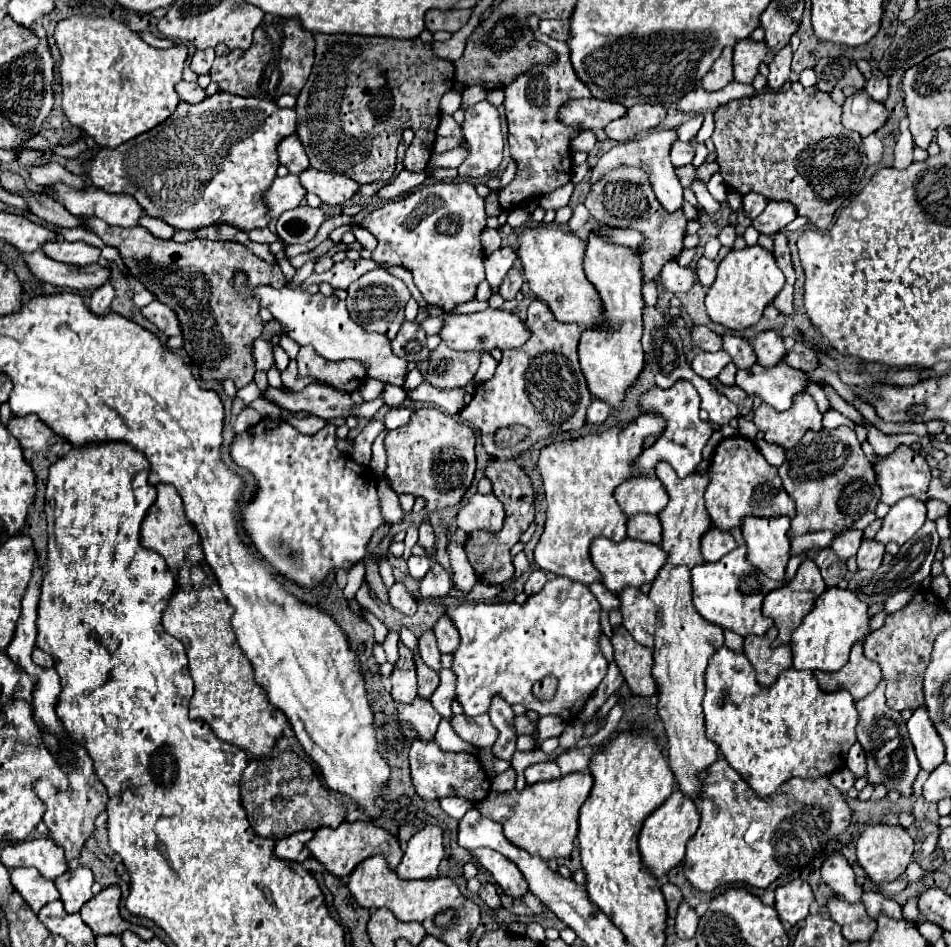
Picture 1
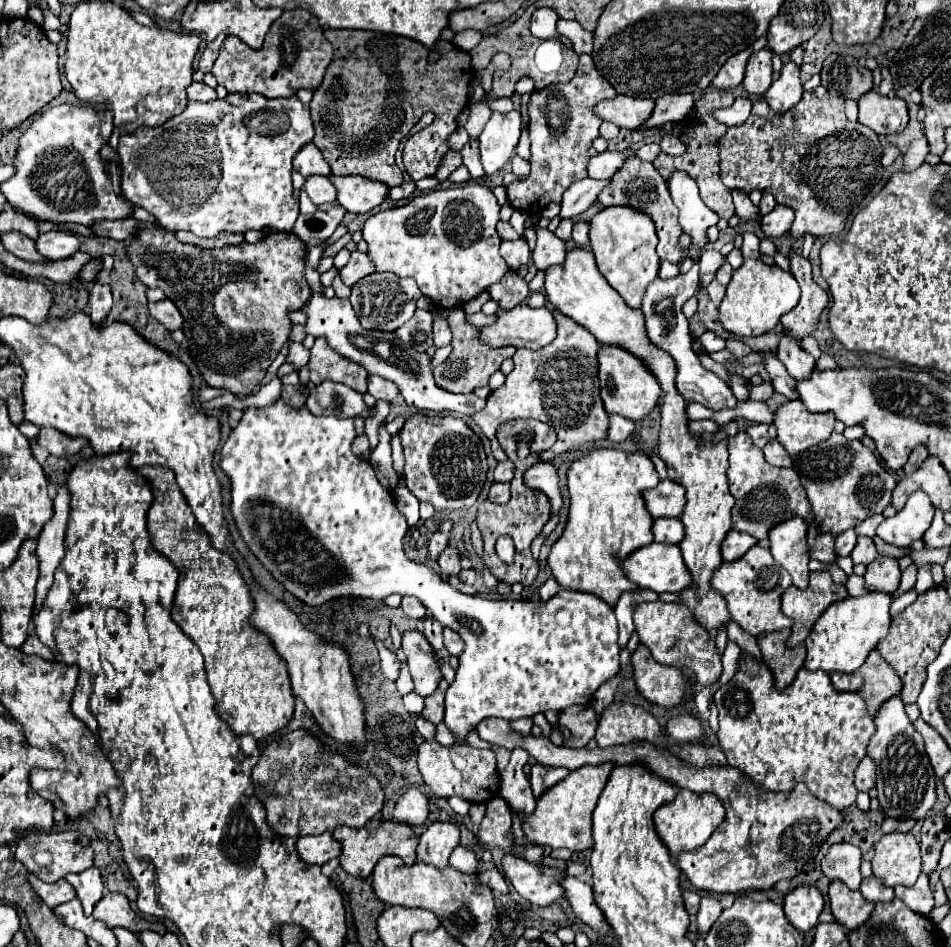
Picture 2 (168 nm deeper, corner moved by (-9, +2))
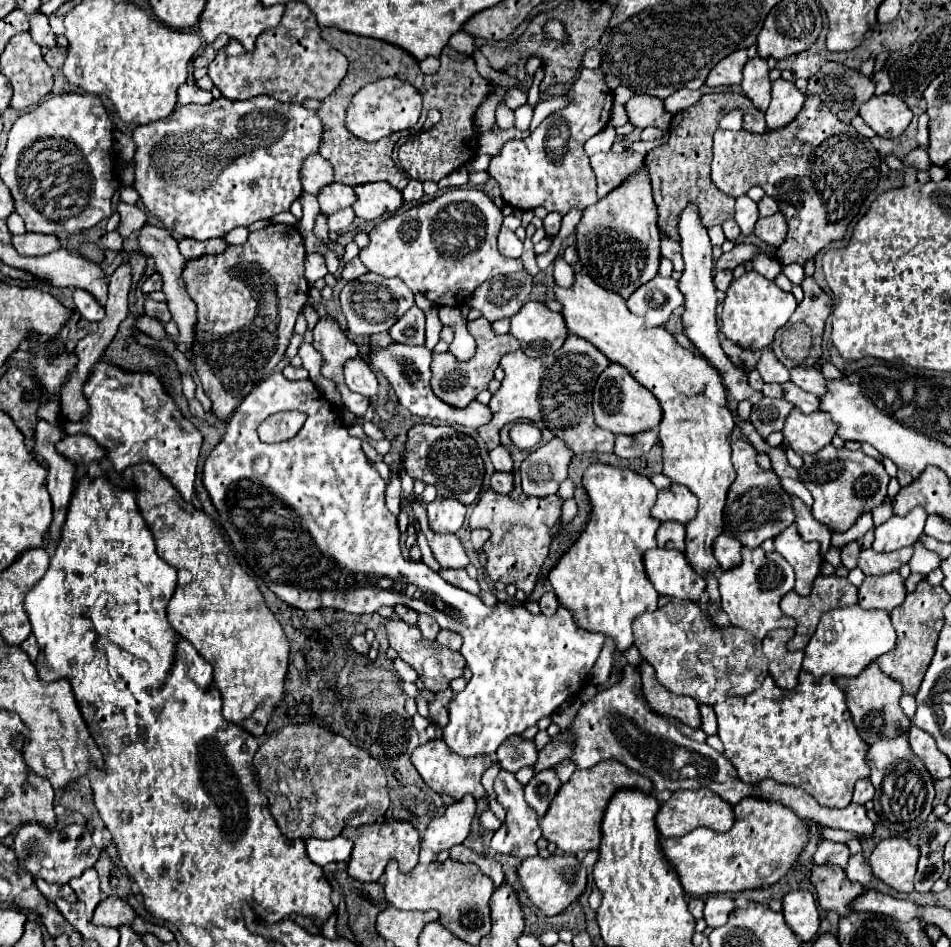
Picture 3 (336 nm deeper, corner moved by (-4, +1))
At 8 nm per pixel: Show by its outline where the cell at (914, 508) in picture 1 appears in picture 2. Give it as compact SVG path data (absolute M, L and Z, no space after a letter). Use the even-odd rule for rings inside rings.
M917 490L909 496L903 510L899 510L893 518L883 520L877 528L877 536L895 546L911 546L911 542L923 538L931 526L933 512L935 508L929 502L929 496Z

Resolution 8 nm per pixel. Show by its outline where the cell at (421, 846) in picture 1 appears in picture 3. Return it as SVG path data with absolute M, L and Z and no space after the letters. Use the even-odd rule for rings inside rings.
M464 795L462 801L452 803L446 811L434 817L428 823L428 829L422 837L422 847L440 853L444 849L452 849L454 845L464 843L470 835L470 825L476 815L476 799L472 795Z

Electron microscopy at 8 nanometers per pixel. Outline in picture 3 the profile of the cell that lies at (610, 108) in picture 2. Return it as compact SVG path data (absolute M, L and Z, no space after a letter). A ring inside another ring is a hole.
M634 95L626 103L626 111L628 111L630 123L640 129L658 127L658 129L666 131L672 121L672 115L666 111L664 101L652 97L652 95Z

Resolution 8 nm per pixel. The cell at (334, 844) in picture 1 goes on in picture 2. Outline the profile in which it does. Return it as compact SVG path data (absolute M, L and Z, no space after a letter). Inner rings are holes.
M371 822L363 828L349 828L349 826L339 826L337 830L333 830L333 838L337 842L341 842L341 866L347 874L353 876L361 876L367 878L373 870L373 866L377 864L377 860L381 856L387 854L395 854L399 856L405 866L415 864L415 850L417 850L417 836L413 834L413 828L407 824L399 824L399 822Z

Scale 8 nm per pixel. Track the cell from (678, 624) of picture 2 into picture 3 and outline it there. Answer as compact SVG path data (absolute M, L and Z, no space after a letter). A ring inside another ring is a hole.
M672 599L668 605L656 609L656 613L644 613L634 623L636 647L642 653L644 661L648 661L654 671L656 679L676 695L688 695L704 705L722 703L730 695L748 695L756 689L756 685L768 675L768 659L762 651L762 641L756 639L752 633L740 627L716 627L710 617L698 607L698 603Z

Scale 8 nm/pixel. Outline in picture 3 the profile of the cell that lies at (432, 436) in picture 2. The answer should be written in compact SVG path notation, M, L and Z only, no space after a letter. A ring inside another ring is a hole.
M414 425L408 431L406 451L408 451L408 459L404 459L404 469L408 471L408 475L412 475L412 479L420 479L428 485L436 485L440 497L456 499L462 501L464 505L476 501L482 489L484 463L478 453L478 445L470 435L450 425L440 425L440 427Z

